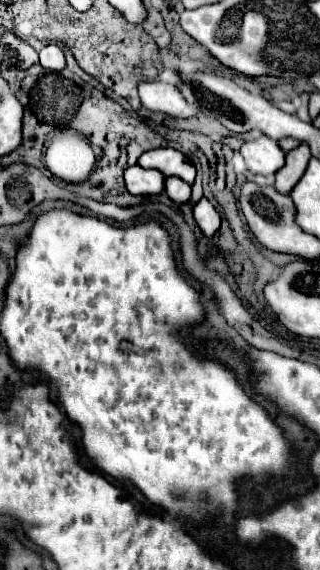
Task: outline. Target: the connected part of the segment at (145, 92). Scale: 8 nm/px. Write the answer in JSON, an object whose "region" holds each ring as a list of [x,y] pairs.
{"region":[[[145,81],[137,85],[141,105],[153,113],[165,113],[169,117],[193,117],[197,113],[177,87],[161,81]]]}

